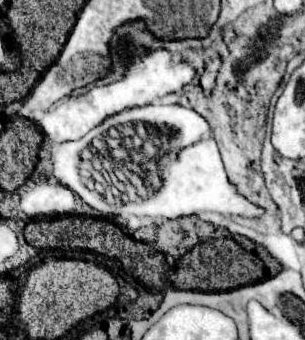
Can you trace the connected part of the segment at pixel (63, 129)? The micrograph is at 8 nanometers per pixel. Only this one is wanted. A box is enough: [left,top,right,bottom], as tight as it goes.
[40,39,196,145]

